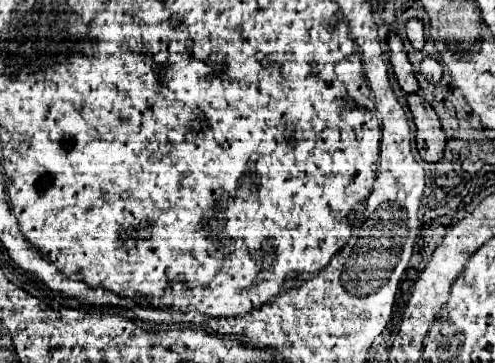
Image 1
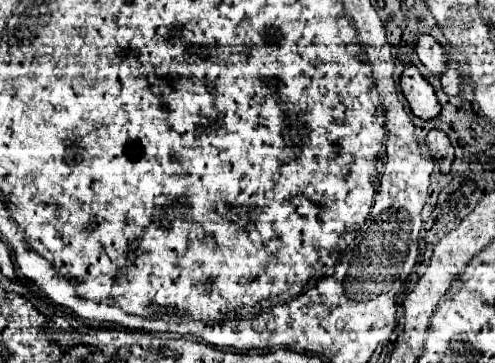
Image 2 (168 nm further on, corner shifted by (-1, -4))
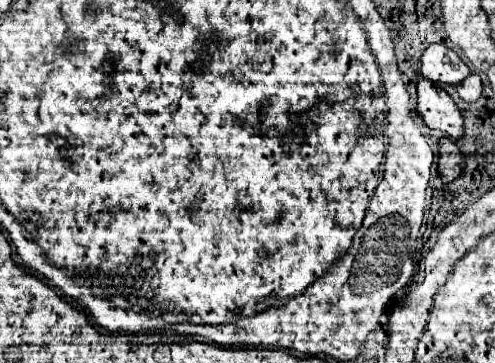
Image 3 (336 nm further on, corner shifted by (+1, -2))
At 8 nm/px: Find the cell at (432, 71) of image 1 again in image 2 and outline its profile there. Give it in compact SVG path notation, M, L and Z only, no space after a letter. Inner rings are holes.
M458 68L446 70L446 74L442 74L442 78L440 78L444 92L448 96L458 96L462 92L462 78L464 78L464 74Z

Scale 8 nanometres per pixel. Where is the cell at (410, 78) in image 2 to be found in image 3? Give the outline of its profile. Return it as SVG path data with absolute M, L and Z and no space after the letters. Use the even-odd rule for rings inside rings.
M418 78L416 92L418 92L418 116L428 128L442 130L452 138L460 138L464 134L462 130L464 124L458 106L440 86L428 82L426 78Z

